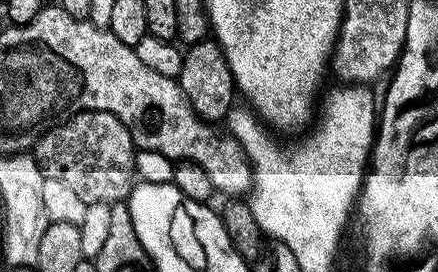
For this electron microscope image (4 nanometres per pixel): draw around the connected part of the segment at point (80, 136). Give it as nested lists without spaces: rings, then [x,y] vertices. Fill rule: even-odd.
[[[108,112],[77,113],[49,130],[34,148],[34,160],[44,178],[64,182],[88,206],[102,203],[115,206],[131,198],[137,178],[137,154],[129,128]]]

